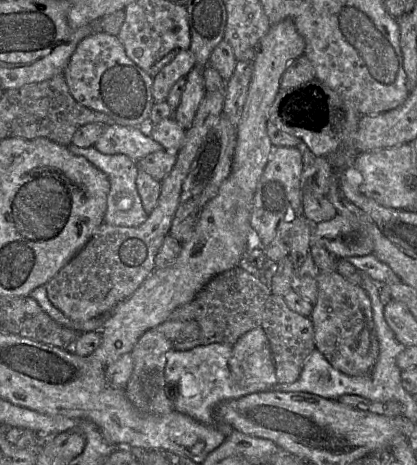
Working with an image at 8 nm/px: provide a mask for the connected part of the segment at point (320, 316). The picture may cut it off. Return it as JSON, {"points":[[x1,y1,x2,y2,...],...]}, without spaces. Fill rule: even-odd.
{"points":[[337,271,316,272,317,300,309,316,314,328,316,349,330,364,349,376,363,376,374,367,379,355,379,342,370,298,359,285,347,281]]}

